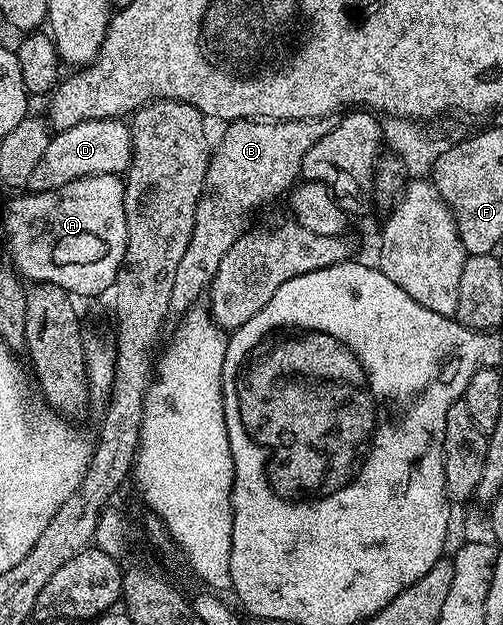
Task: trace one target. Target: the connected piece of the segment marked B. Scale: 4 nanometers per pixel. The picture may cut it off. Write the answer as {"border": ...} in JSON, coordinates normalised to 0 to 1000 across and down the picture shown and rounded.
{"border":[[[662,182],[650,184],[644,190],[541,190],[535,194],[527,190],[469,190],[447,198],[449,211],[443,213],[441,224],[435,229],[431,224],[429,234],[423,237],[417,250],[417,262],[410,272],[410,299],[402,304],[402,314],[390,328],[390,354],[382,366],[382,386],[374,386],[374,398],[366,398],[366,413],[358,416],[358,424],[350,424],[350,450],[342,450],[340,499],[352,501],[356,498],[356,501],[368,501],[400,480],[394,478],[400,472],[404,477],[406,467],[416,461],[417,453],[425,446],[425,438],[437,424],[437,418],[445,418],[445,405],[453,405],[453,398],[461,398],[461,392],[485,374],[485,362],[481,363],[481,360],[489,354],[489,342],[495,338],[509,336],[511,331],[525,330],[527,325],[537,323],[551,312],[567,314],[577,301],[594,291],[596,282],[600,280],[600,259],[604,258],[604,251],[612,251],[612,238],[620,238],[620,232],[628,232],[628,226],[636,226],[636,219],[644,219],[644,213],[660,208],[670,200],[672,192],[674,186]]]}

